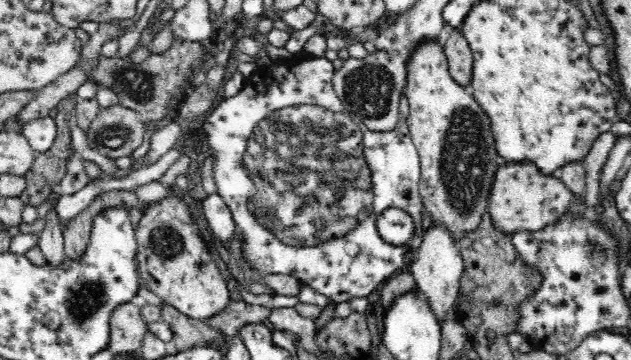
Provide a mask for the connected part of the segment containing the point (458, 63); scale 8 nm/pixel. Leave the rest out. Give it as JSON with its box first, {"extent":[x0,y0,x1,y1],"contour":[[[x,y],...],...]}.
{"extent":[443,27,473,88],"contour":[[[460,27],[447,38],[443,53],[447,57],[447,69],[457,84],[469,88],[472,81],[473,57],[467,39],[461,35]]]}

